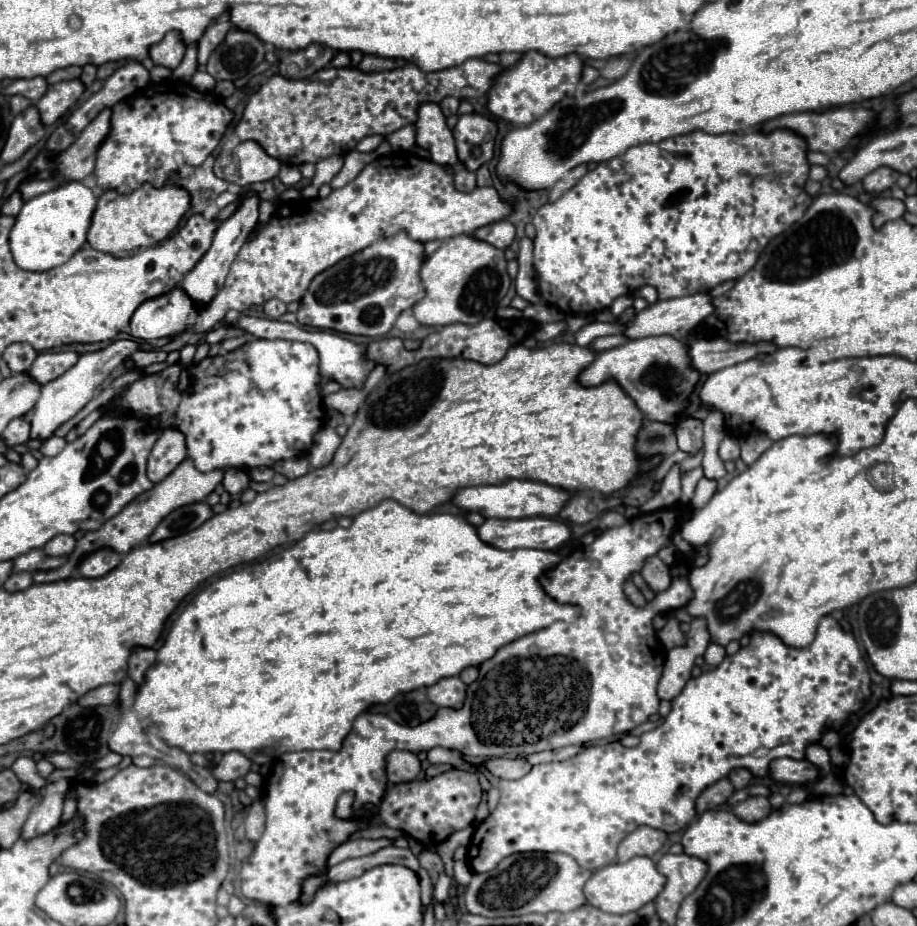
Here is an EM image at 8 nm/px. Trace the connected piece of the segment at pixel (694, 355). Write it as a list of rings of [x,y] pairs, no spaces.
[[[701,339],[687,341],[693,367],[701,373],[715,373],[735,363],[753,359],[761,353],[773,353],[777,347],[767,341],[759,343],[729,343],[727,339]]]

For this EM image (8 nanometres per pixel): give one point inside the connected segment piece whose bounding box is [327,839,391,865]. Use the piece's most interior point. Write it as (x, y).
(359, 847)

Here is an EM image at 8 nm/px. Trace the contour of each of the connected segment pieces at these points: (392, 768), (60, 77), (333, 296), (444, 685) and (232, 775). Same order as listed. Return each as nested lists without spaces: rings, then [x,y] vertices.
[[[391,751],[387,755],[387,779],[391,783],[405,783],[413,781],[421,773],[421,763],[415,753],[411,751]]]
[[[65,67],[59,71],[53,71],[47,81],[49,83],[59,83],[59,81],[69,81],[69,79],[77,79],[81,75],[81,67]]]
[[[401,231],[391,239],[379,239],[369,249],[339,261],[311,281],[299,303],[299,325],[367,337],[381,337],[389,333],[399,313],[419,301],[411,297],[421,295],[423,291],[419,279],[423,263],[421,255],[423,245]]]
[[[445,677],[439,683],[427,687],[427,697],[437,707],[459,709],[465,701],[465,683],[459,677]]]
[[[231,751],[221,757],[219,765],[211,773],[217,781],[235,781],[235,779],[243,777],[249,769],[251,769],[251,761],[243,753]]]

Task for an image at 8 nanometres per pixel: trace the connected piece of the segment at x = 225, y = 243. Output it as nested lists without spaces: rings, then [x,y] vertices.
[[[249,193],[241,199],[241,207],[237,209],[237,213],[233,217],[229,217],[227,221],[221,223],[221,227],[217,229],[215,237],[213,237],[213,243],[209,247],[209,251],[199,259],[199,263],[183,277],[181,281],[181,287],[187,291],[187,295],[195,301],[195,303],[209,303],[215,293],[223,287],[225,283],[225,277],[229,273],[229,267],[235,259],[235,255],[239,253],[241,245],[245,243],[247,235],[251,233],[251,229],[255,227],[255,221],[259,219],[259,197],[255,193]]]

